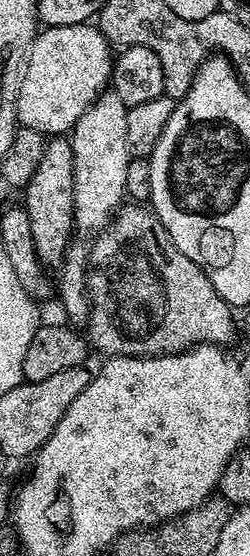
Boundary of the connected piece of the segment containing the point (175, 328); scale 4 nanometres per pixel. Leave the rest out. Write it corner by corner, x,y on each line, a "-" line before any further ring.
137,203
126,204
118,209
112,221
92,238
91,244
87,249
87,268
85,270
85,290
89,293
87,340
96,352
98,349
99,352
105,353
104,355
109,357
158,357
164,353
181,353
185,349
195,349
199,345
225,347
230,344
228,341
233,337
234,310
221,298
219,291
215,291
215,287
211,287
211,279
207,279
204,269
191,259
187,259
187,255
183,255
183,251
179,251
179,247
175,247
171,235
163,227
163,223
157,218
157,214
153,212
152,208
142,207

